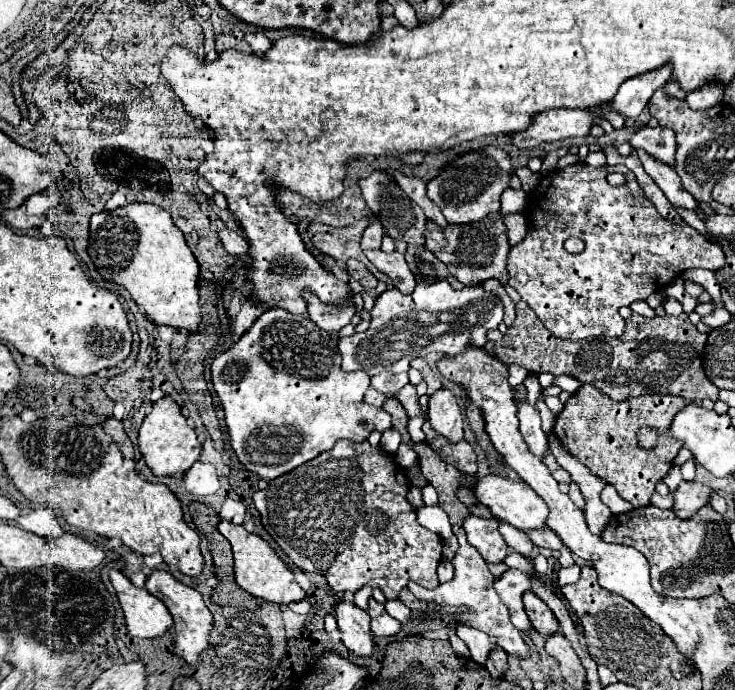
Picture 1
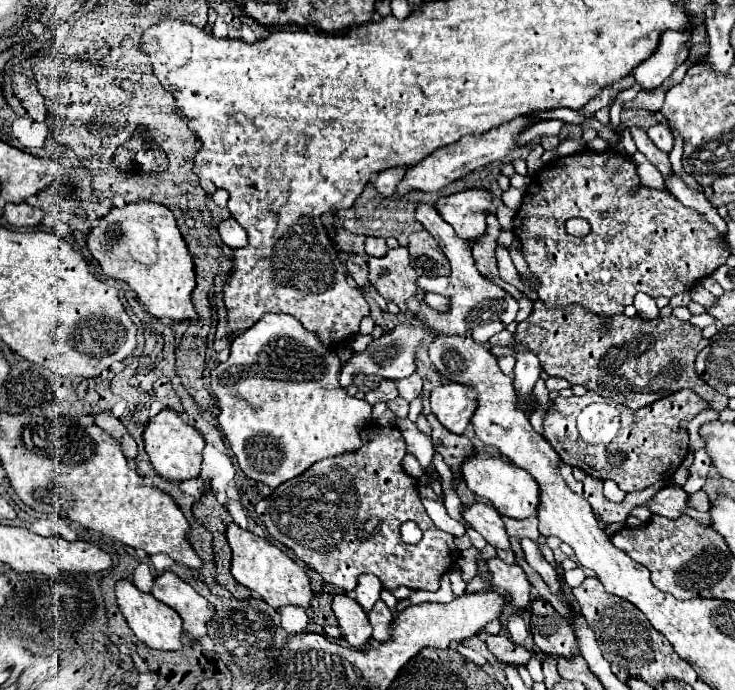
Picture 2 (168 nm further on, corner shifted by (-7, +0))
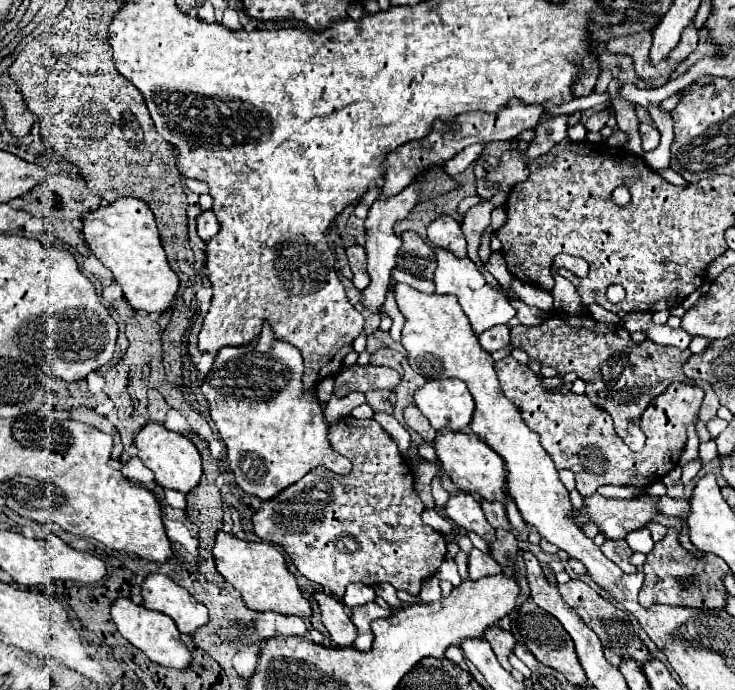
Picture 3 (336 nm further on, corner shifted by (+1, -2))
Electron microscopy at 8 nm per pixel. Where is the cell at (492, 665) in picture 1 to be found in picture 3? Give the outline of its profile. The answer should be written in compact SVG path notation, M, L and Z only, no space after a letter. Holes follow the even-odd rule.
M492 626L492 628L488 628L488 630L484 632L484 640L490 642L490 646L492 646L498 662L500 662L508 672L512 672L512 666L510 666L510 662L508 662L508 656L512 654L512 650L514 650L514 646L516 646L514 636L512 636L510 632L500 630L498 626Z

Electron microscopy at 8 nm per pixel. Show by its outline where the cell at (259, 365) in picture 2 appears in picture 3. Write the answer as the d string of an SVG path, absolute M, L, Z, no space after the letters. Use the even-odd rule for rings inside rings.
M270 322L262 324L254 346L224 346L204 378L202 394L228 448L236 484L260 500L270 500L316 466L326 466L336 474L348 474L352 468L350 460L330 446L324 404L318 400L316 386L306 390L302 378L304 358L300 350L274 338Z

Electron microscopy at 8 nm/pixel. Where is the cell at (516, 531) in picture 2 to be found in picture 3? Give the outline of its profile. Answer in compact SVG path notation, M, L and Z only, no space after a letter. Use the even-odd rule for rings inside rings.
M482 502L482 508L484 508L484 514L486 514L486 520L494 526L494 528L506 528L506 530L512 530L510 528L510 522L506 518L506 508L498 502Z

